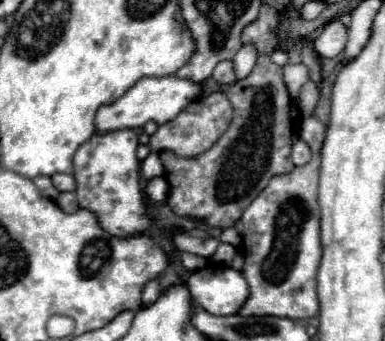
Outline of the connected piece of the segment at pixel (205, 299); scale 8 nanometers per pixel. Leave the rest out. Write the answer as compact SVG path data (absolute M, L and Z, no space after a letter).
M205 266L187 282L193 302L217 316L237 314L249 298L249 284L231 266Z

